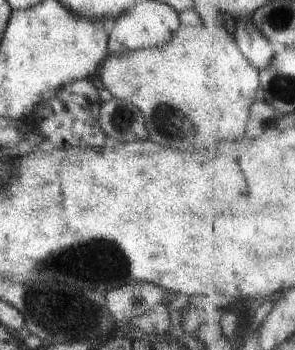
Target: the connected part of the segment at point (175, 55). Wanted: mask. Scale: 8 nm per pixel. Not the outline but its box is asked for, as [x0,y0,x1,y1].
[96,18,260,150]

